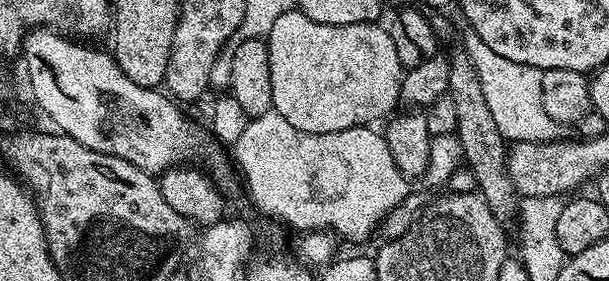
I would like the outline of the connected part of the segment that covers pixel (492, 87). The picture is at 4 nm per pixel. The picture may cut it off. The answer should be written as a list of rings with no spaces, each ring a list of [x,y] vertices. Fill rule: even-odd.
[[[468,32],[465,51],[471,56],[471,62],[481,81],[481,91],[485,91],[485,103],[493,113],[493,123],[497,123],[508,142],[513,141],[553,141],[560,136],[561,126],[549,115],[541,103],[541,75],[543,70],[535,69],[525,63],[513,63],[505,55],[497,55],[489,43],[485,43],[476,33]],[[519,73],[519,78],[515,78]]]

